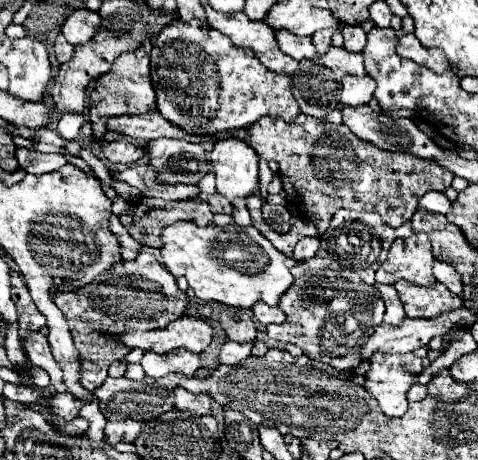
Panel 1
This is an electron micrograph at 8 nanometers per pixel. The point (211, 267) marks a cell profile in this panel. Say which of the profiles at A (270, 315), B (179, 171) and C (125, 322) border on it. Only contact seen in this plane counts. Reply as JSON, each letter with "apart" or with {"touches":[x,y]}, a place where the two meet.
{"A":{"touches":[263,302]},"B":"apart","C":{"touches":[165,267]}}

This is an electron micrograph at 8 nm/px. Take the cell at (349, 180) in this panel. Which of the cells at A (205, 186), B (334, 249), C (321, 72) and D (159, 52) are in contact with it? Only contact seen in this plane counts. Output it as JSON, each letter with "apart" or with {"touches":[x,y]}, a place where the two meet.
{"A":"apart","B":{"touches":[358,211]},"C":{"touches":[312,116]},"D":{"touches":[274,117]}}

